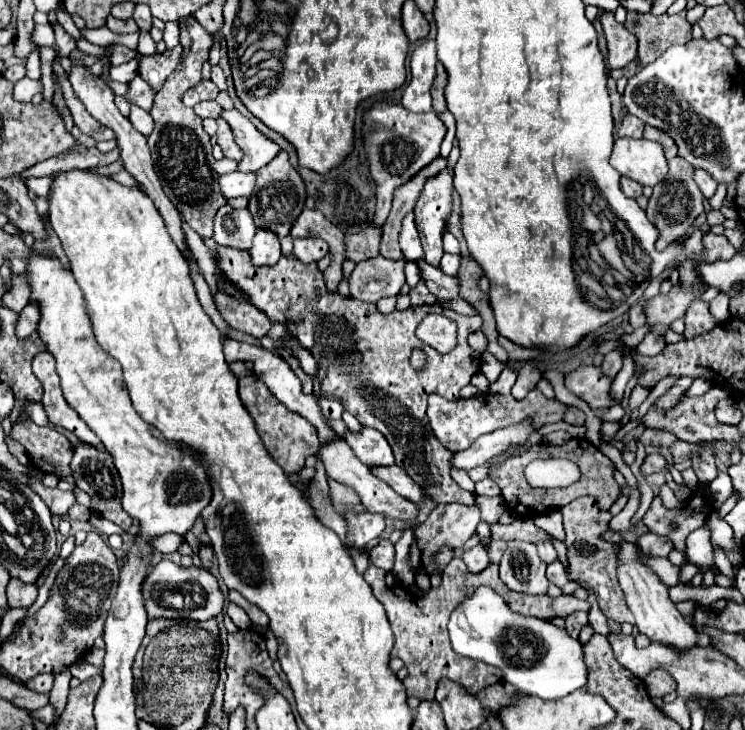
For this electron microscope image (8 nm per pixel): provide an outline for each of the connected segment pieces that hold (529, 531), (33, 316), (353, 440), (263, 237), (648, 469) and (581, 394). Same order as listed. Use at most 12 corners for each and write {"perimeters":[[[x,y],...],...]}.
{"perimeters":[[[517,517],[509,525],[495,523],[491,539],[553,541],[531,517]],[[27,305],[19,313],[15,333],[19,339],[29,337],[39,321],[39,311]],[[365,427],[347,433],[347,445],[367,467],[391,467],[385,437]],[[257,229],[249,251],[255,265],[275,265],[281,257],[279,237]],[[647,455],[639,471],[643,477],[659,473],[665,467],[665,457]],[[577,367],[565,387],[591,409],[611,405],[611,379],[599,367]]]}

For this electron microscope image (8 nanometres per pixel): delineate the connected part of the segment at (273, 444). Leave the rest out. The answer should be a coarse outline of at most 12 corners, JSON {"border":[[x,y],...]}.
{"border":[[243,361],[229,365],[255,429],[285,473],[319,451],[287,411]]}

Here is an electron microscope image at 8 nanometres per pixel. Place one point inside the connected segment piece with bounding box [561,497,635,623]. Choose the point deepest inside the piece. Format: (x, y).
(591, 560)

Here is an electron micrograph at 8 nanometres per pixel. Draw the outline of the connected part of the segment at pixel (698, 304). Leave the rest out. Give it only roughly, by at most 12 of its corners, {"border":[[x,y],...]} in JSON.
{"border":[[701,299],[685,315],[687,339],[709,332],[719,321]]}

